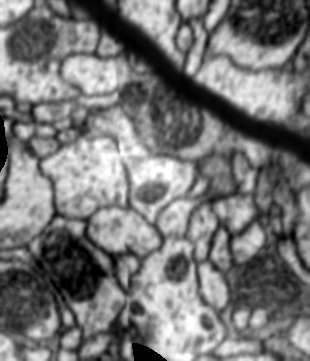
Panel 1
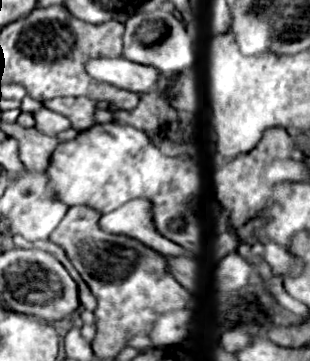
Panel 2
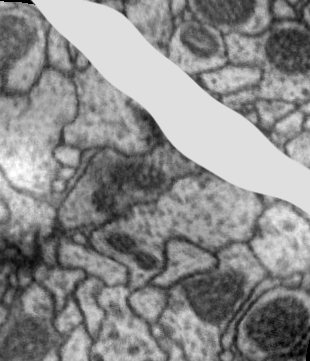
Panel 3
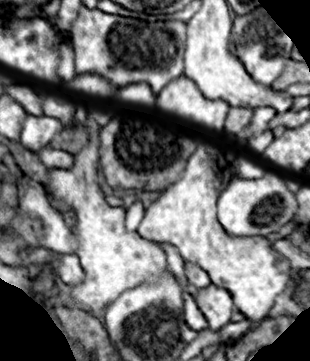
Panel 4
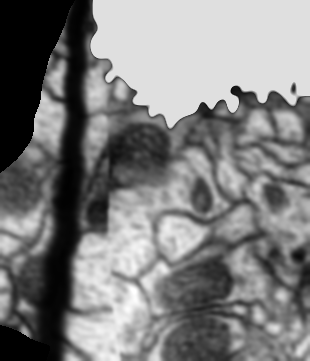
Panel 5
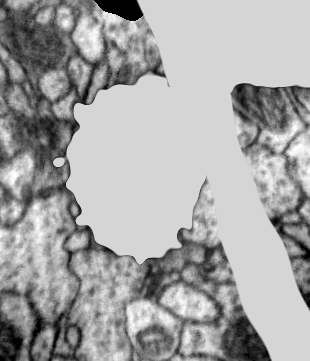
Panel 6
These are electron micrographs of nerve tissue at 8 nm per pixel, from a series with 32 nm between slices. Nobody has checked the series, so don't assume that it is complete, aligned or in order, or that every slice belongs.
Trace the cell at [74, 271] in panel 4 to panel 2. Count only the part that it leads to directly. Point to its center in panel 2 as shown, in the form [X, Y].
[257, 211]

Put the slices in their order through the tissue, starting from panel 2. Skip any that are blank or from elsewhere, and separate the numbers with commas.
2, 3, 6, 5, 1, 4

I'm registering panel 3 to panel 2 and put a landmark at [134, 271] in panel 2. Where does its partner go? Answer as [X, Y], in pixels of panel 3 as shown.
[190, 306]

